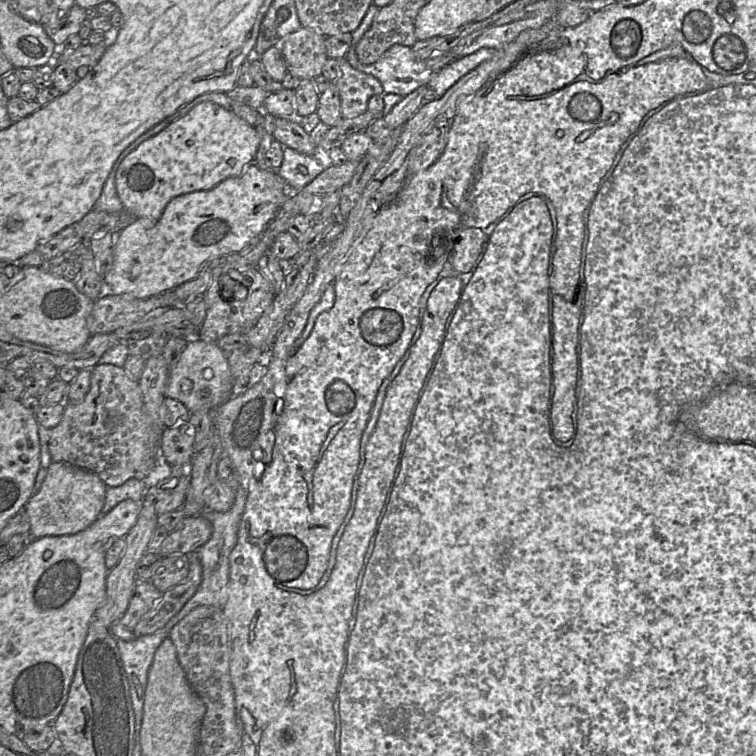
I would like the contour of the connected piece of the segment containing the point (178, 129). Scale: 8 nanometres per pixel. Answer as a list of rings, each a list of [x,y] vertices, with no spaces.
[[[201,102],[187,114],[169,124],[158,134],[142,142],[127,155],[116,173],[116,190],[124,210],[136,218],[158,220],[174,197],[200,190],[209,190],[221,181],[239,175],[254,161],[260,135],[254,126],[213,102]]]

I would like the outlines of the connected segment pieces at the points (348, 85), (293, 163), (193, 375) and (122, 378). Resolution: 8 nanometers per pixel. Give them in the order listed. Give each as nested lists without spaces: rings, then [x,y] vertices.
[[[346,58],[339,60],[339,76],[335,80],[343,118],[357,117],[368,111],[368,101],[374,95],[383,95],[381,82],[374,76],[350,65]]]
[[[316,145],[313,154],[306,155],[290,147],[283,147],[283,160],[278,168],[282,176],[292,187],[302,189],[333,162],[320,145]]]
[[[203,339],[191,340],[182,351],[179,361],[169,371],[165,396],[182,402],[190,411],[214,411],[229,397],[235,380],[227,354],[216,344]]]
[[[97,364],[91,369],[90,389],[86,394],[84,400],[77,405],[66,404],[62,420],[57,426],[51,429],[51,436],[49,439],[48,448],[52,462],[65,462],[75,467],[96,473],[106,484],[107,488],[120,486],[132,478],[144,480],[156,465],[157,458],[154,458],[152,456],[152,451],[150,448],[150,438],[147,434],[146,413],[143,402],[143,393],[139,382],[131,380],[127,376],[123,367],[118,367],[113,364]]]

